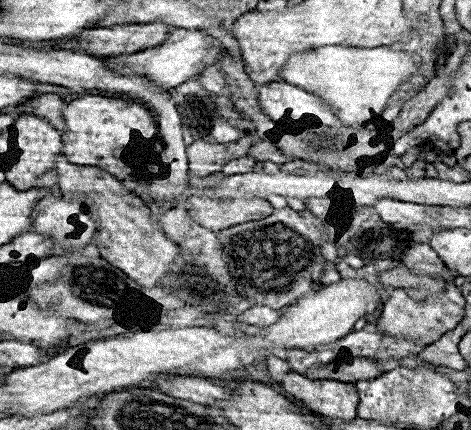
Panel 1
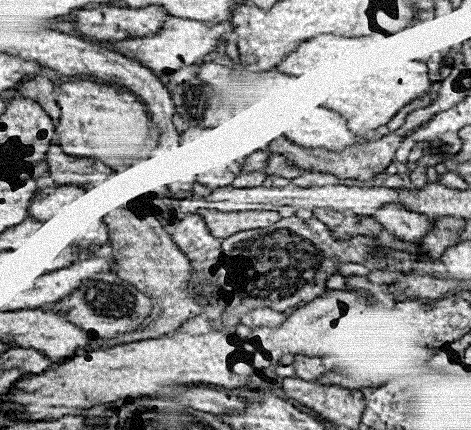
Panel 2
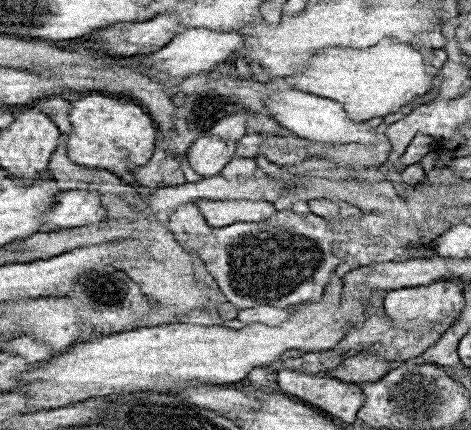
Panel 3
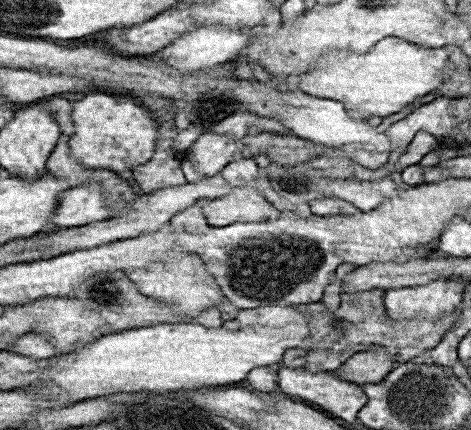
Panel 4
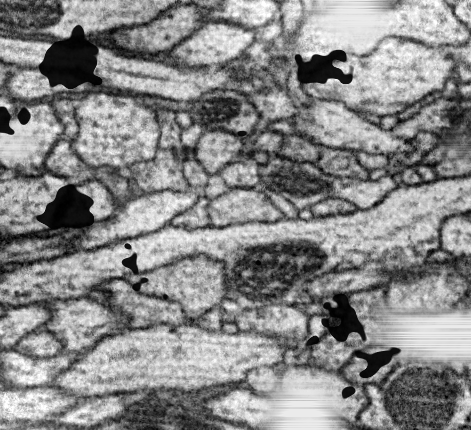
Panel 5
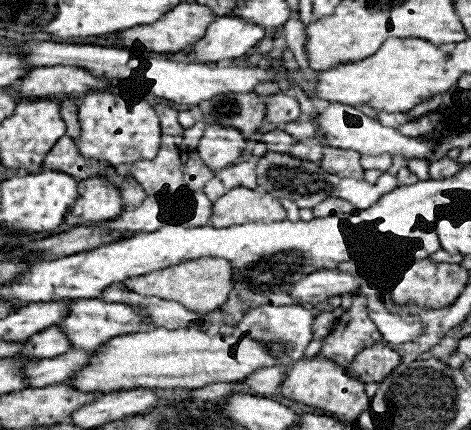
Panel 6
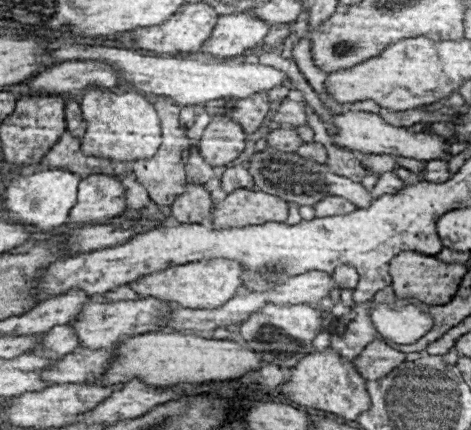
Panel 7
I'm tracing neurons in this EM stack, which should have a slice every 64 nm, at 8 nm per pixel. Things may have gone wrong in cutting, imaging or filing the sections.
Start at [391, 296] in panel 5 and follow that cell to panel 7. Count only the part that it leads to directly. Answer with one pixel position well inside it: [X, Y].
[414, 275]

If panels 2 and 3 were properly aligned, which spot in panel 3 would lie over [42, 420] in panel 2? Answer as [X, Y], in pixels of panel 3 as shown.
[37, 412]

